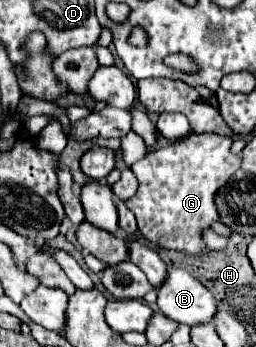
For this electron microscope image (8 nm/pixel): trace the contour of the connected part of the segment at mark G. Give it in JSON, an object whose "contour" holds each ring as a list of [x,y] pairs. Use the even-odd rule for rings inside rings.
{"contour":[[[192,133],[182,141],[168,143],[148,153],[142,161],[136,161],[130,167],[140,187],[126,205],[136,215],[138,229],[148,241],[158,247],[192,255],[208,249],[200,233],[202,229],[208,229],[210,223],[218,221],[214,195],[220,185],[224,185],[240,169],[240,155],[232,155],[230,145],[230,137],[216,133]]]}

